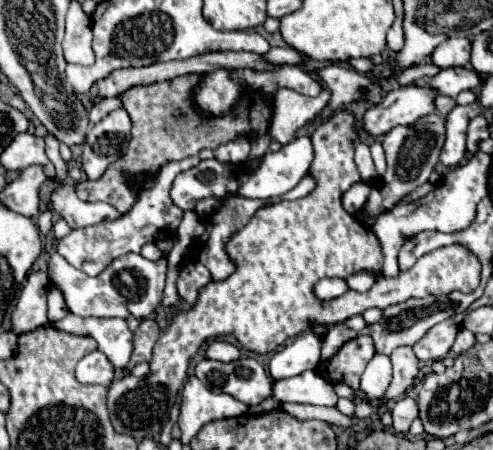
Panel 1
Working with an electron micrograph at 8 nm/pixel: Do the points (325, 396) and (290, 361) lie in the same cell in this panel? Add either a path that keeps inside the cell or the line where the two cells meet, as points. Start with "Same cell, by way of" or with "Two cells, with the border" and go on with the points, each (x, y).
Two cells, with the border (272, 381), (282, 380), (283, 378), (292, 378), (293, 376), (303, 374), (303, 372), (317, 369)

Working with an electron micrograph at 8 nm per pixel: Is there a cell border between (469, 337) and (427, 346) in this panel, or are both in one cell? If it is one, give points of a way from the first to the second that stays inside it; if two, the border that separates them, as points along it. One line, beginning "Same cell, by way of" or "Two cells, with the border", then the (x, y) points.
Two cells, with the border (451, 354), (451, 348), (455, 343), (460, 327), (462, 327)

